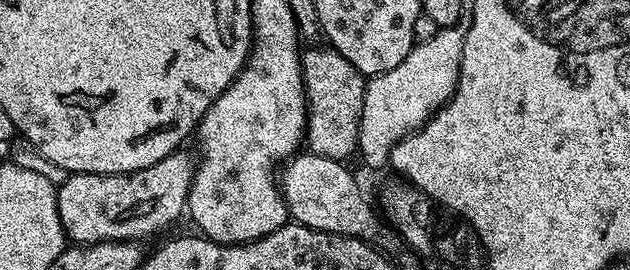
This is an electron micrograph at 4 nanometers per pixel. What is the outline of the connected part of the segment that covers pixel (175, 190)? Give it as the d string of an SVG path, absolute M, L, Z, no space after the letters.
M185 150L167 154L159 162L147 166L138 172L101 176L97 172L78 172L64 177L65 181L57 184L57 205L61 225L65 227L66 237L74 245L98 244L104 240L135 240L145 242L148 236L164 230L168 224L176 222L186 211L189 191L193 181L194 157L189 157Z

